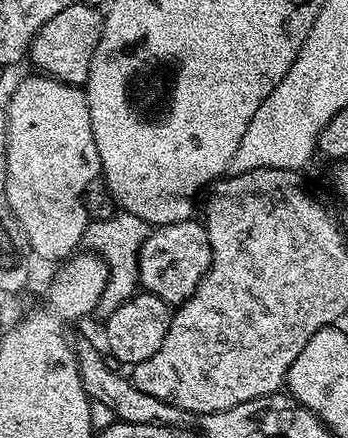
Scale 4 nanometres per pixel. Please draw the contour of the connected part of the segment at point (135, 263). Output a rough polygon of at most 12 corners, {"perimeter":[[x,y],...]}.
{"perimeter":[[117,211],[82,244],[107,264],[100,314],[134,297],[149,226]]}

